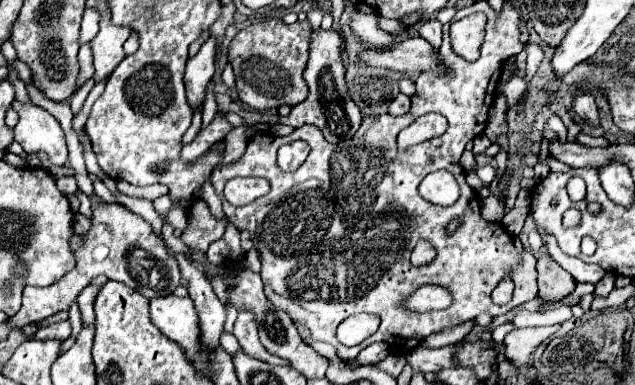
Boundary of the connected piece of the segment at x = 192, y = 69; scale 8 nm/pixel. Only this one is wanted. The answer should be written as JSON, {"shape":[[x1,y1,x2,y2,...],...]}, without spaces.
{"shape":[[210,36,198,50,196,56,192,56,186,62,186,96,192,108,204,102,206,86,214,76,214,56,216,56,216,38]]}

